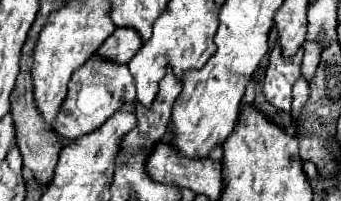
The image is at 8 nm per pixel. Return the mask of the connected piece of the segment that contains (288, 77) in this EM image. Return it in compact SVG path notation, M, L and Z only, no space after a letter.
M275 43L271 55L269 55L269 67L265 73L263 93L269 103L273 103L277 109L289 111L291 109L291 87L299 79L299 67L303 59L303 47L289 59L283 57L281 45Z

